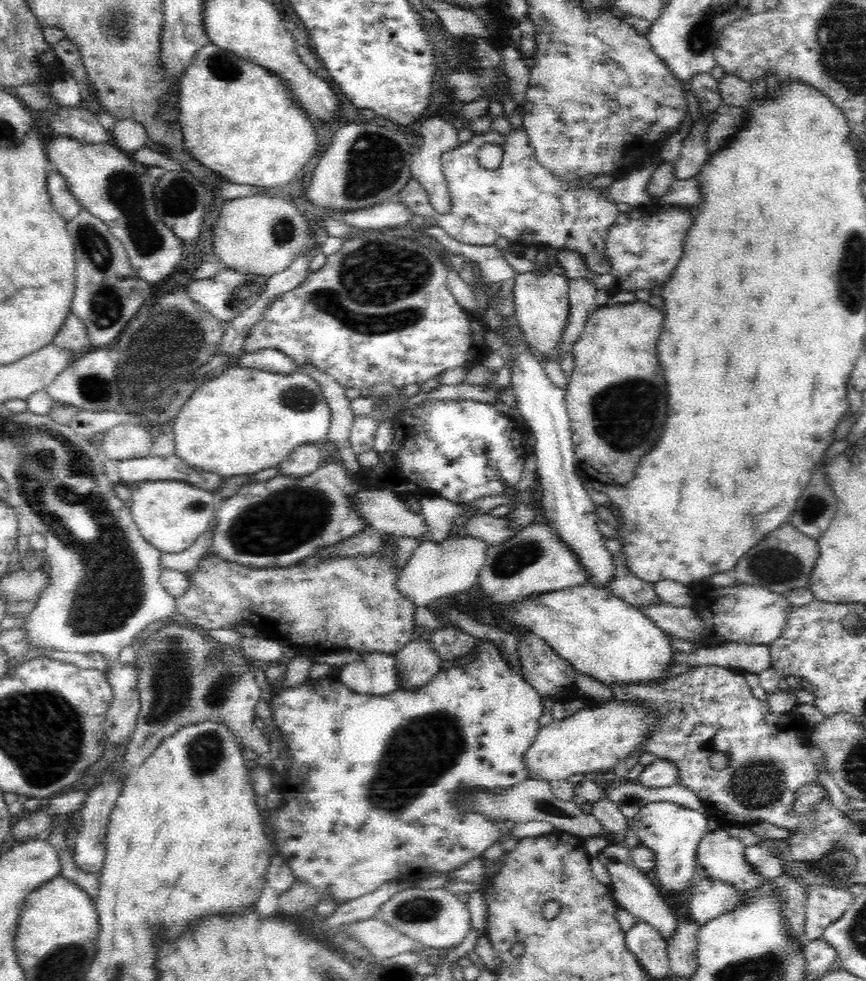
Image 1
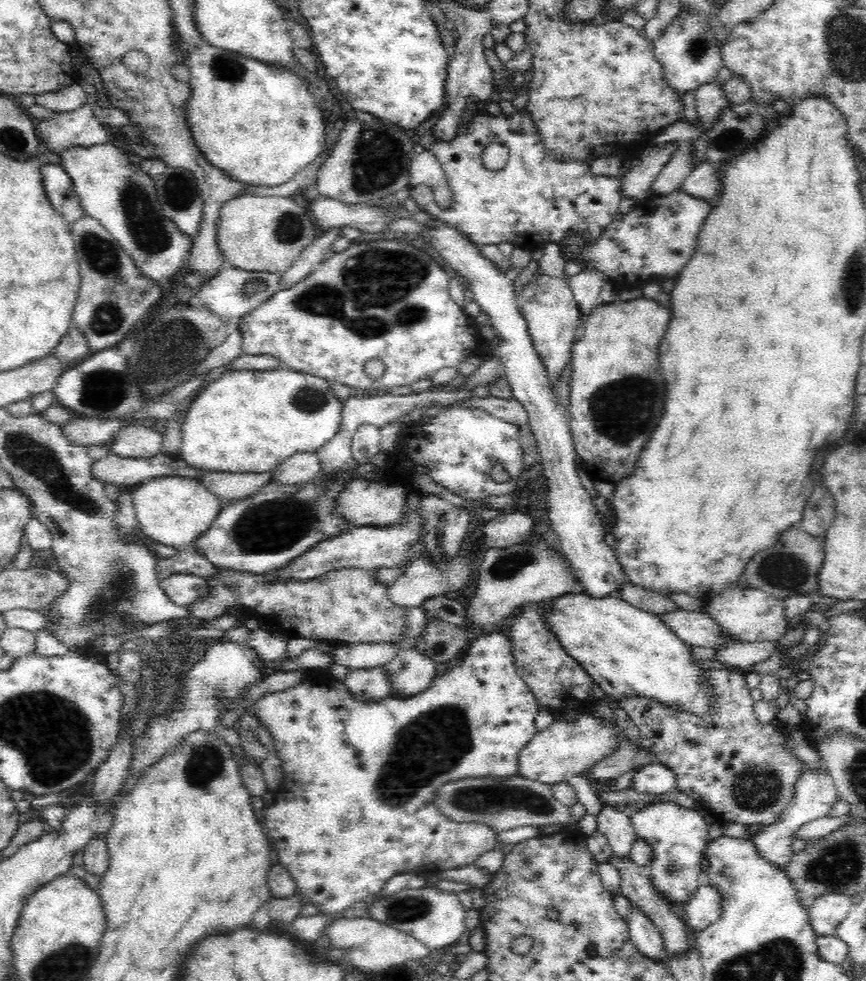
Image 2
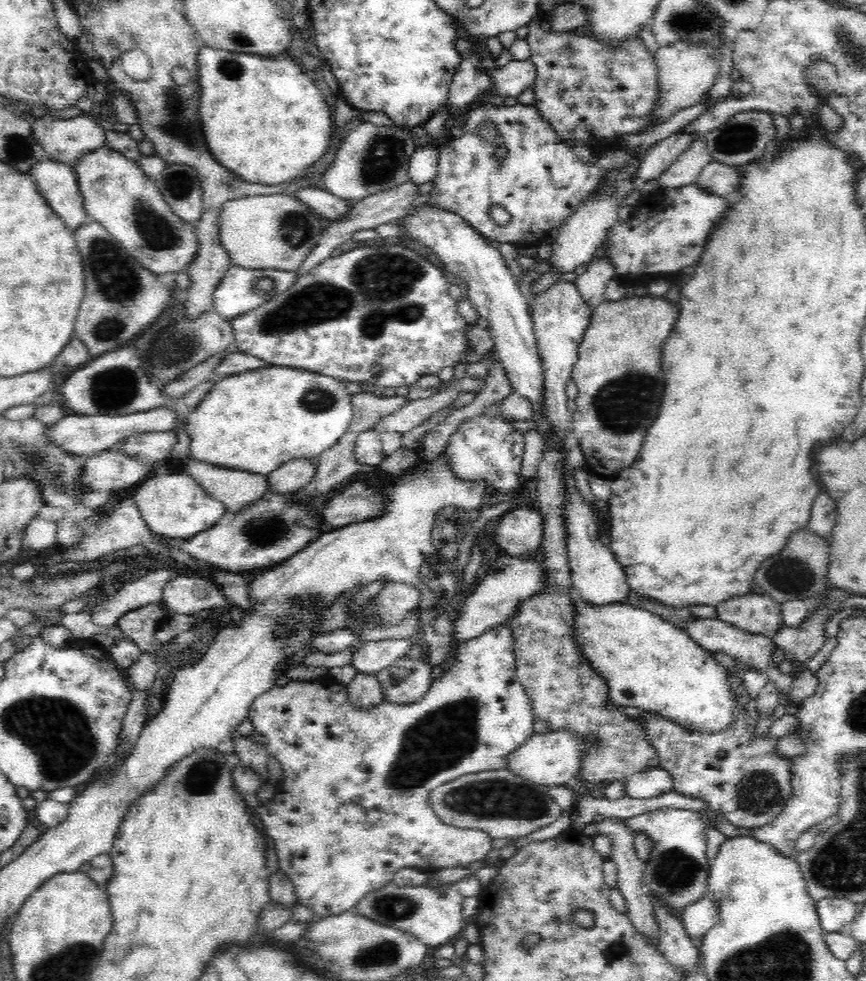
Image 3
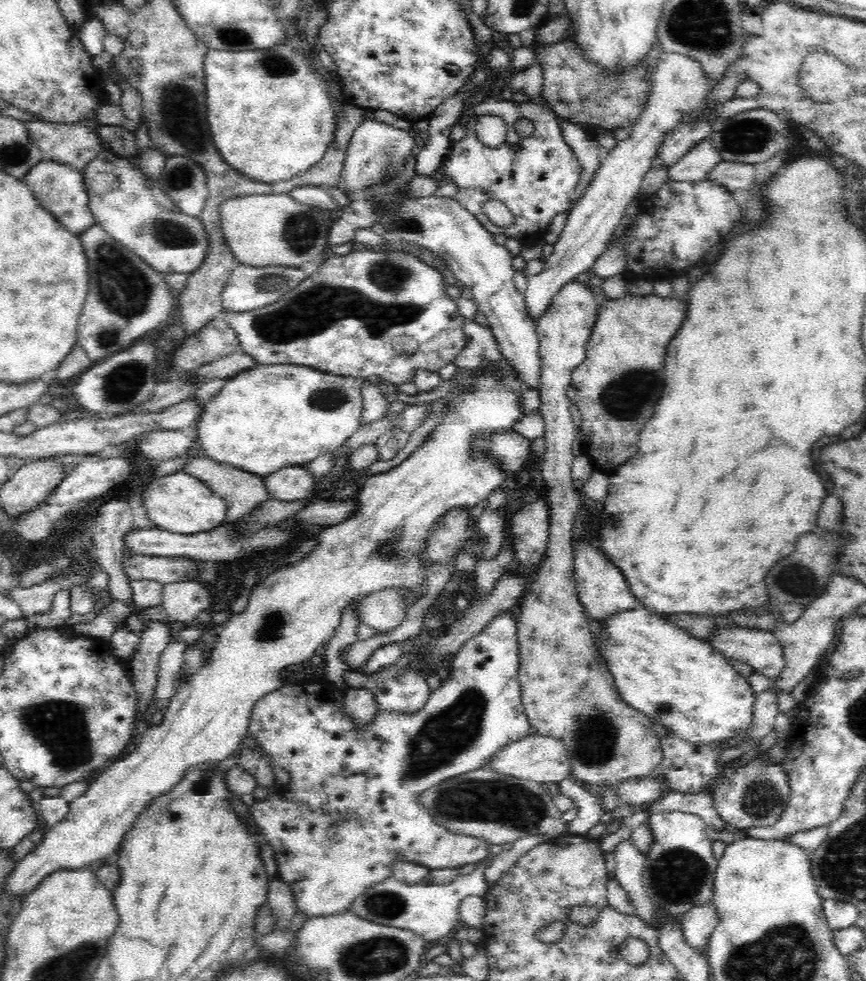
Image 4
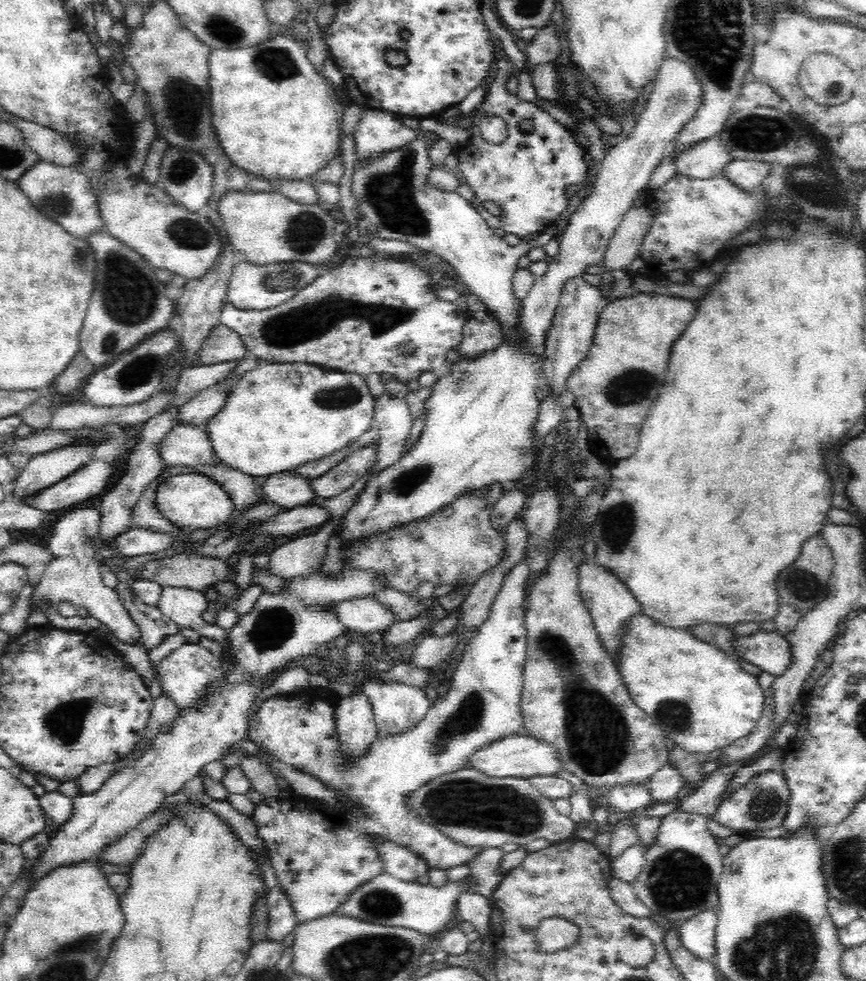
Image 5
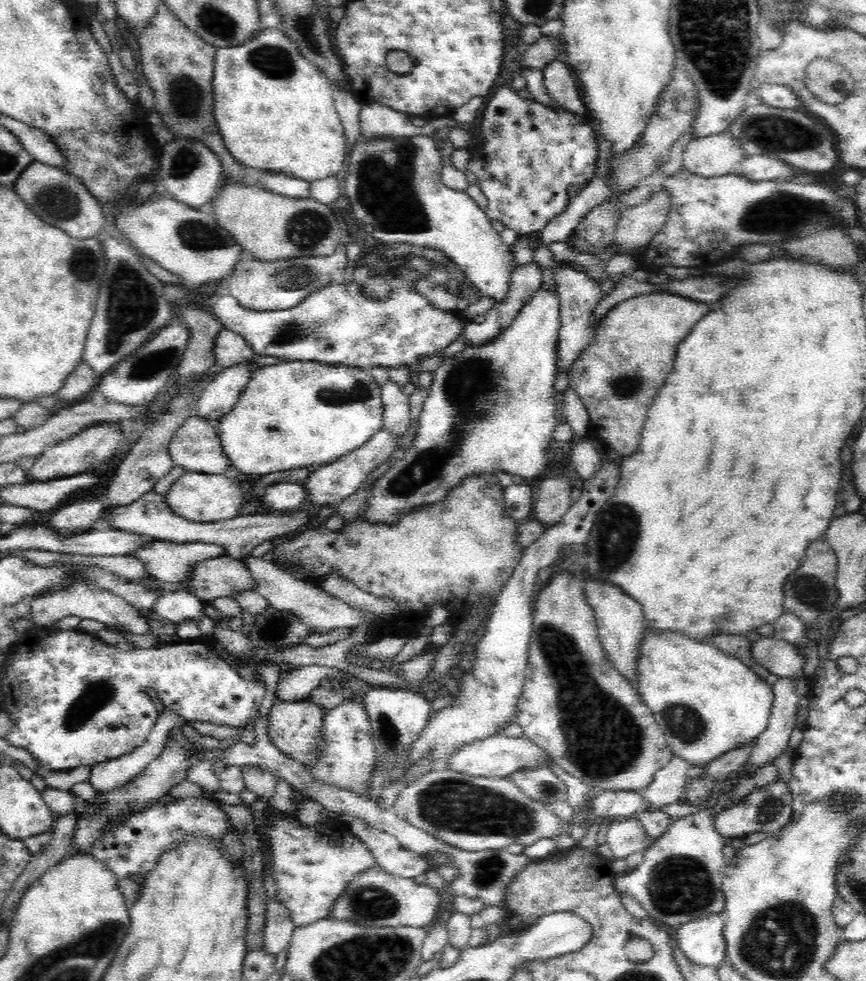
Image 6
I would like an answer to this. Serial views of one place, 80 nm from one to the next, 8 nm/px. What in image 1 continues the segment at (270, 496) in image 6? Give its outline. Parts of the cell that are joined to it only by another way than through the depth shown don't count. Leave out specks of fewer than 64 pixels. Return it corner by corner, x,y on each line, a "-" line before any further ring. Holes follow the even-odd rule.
320,442
296,448
279,466
280,475
296,479
312,474
324,461
325,455

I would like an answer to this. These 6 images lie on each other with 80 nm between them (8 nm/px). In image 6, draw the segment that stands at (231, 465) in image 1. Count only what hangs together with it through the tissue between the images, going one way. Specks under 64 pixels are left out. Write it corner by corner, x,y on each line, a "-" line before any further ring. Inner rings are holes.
283,361
259,367
236,406
215,423
233,473
264,476
283,470
331,463
359,450
384,427
382,387
370,370
356,366
330,365
318,361

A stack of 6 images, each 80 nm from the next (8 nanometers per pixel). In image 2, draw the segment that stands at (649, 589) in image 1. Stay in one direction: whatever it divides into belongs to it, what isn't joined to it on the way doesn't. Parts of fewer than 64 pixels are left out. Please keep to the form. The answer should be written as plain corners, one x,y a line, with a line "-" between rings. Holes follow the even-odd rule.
629,581
622,584
622,588
616,594
620,599
629,602
636,608
654,613
655,615
664,612
674,612
680,610
678,604
667,596
662,596
653,590
648,590
643,586
636,586

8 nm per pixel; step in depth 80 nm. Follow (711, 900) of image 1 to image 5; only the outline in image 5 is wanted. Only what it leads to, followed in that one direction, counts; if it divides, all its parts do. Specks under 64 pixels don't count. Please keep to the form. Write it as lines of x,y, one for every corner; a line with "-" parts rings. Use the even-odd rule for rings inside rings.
718,909
706,910
677,925
684,948
702,961
714,961

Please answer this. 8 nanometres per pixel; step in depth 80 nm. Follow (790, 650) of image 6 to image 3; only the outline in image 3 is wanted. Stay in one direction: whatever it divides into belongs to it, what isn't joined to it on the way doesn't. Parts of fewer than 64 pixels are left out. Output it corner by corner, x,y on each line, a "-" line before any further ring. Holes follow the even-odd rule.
696,618
692,622
688,622
686,626
682,626
682,631
688,633
698,645
704,647
704,649
713,652
722,652
722,654
728,654
732,656
738,662
747,664
750,668
756,671
764,672
780,690
781,694
785,694
788,702
792,703
792,697
790,695
790,684
795,679
794,674
784,674
780,671
780,668
774,661
772,661
772,652
777,649
776,643
773,639
766,635
754,634
748,631
737,629
735,626
730,625
728,622
721,621
720,619
702,619

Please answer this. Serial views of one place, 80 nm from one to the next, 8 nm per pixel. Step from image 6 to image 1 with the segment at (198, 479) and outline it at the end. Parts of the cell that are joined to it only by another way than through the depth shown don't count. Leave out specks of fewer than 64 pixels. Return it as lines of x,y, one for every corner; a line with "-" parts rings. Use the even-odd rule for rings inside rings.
180,481
144,482
133,486
129,505
133,521
142,536
164,554
178,554
190,548
208,530
218,503
215,493

